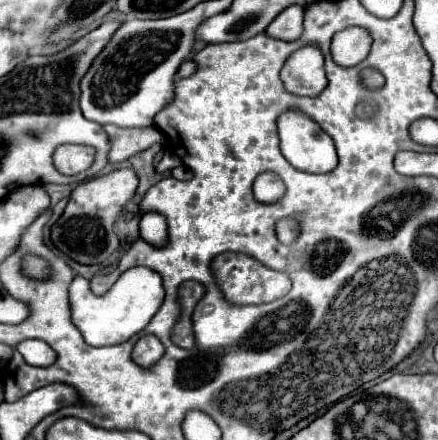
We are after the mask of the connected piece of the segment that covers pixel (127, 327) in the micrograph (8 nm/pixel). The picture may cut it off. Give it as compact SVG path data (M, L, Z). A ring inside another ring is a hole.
M136 266L136 268L126 270L116 280L112 290L108 290L102 296L96 296L90 290L89 280L82 276L74 276L68 288L68 298L70 298L72 322L80 330L84 342L90 346L110 346L110 344L122 344L124 340L144 330L144 326L158 312L164 300L164 288L162 288L160 274L156 274L150 268Z

